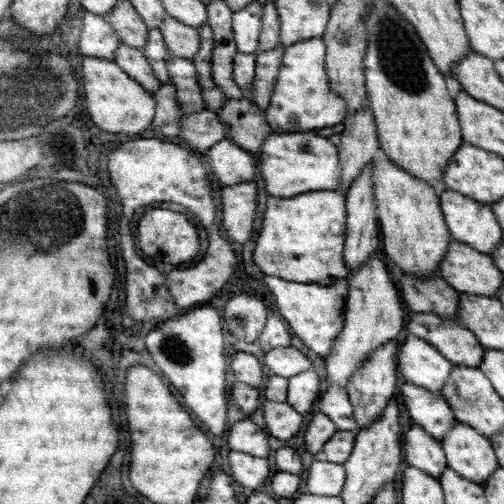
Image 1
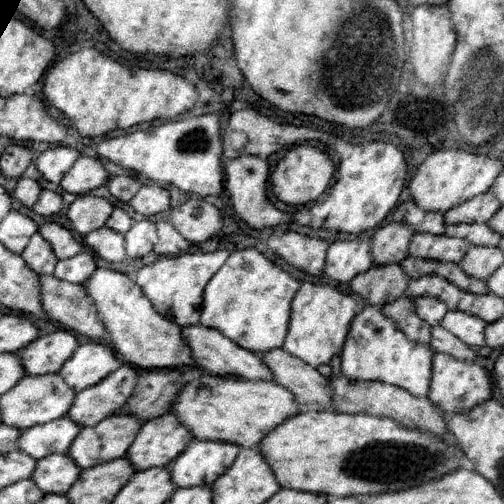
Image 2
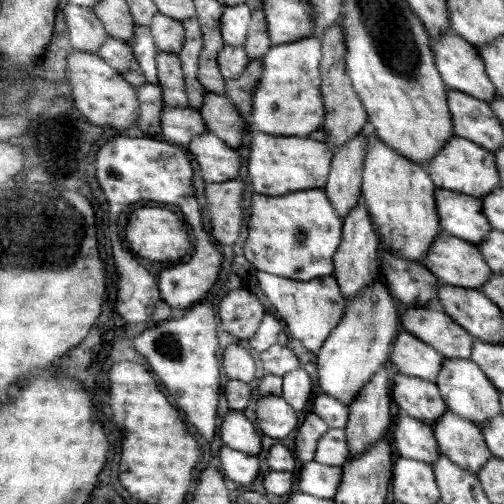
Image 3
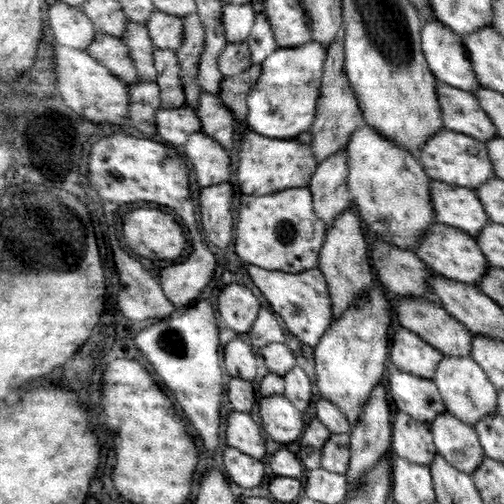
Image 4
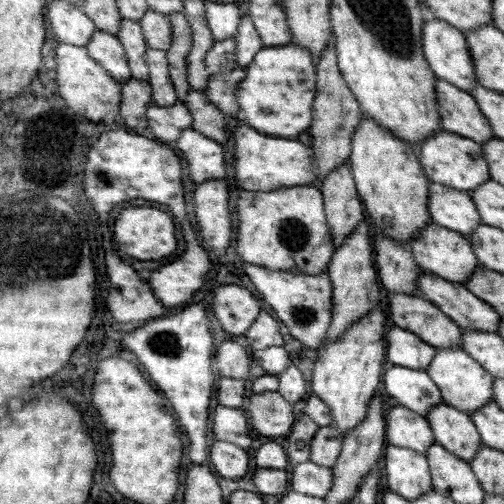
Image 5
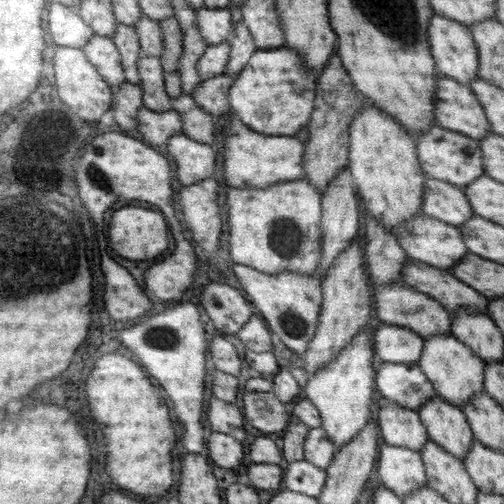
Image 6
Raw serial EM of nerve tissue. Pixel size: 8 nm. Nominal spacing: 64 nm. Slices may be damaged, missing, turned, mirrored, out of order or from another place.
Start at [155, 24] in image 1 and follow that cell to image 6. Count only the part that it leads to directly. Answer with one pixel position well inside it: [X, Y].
[126, 6]

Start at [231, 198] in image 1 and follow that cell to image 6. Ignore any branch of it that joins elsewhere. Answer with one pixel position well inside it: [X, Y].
[198, 202]

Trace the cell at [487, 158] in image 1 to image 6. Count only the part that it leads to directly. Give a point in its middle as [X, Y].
[448, 156]

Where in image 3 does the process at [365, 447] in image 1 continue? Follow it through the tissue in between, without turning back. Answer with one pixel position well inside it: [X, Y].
[360, 501]

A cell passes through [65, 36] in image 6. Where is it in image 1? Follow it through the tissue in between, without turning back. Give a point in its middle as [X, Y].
[98, 40]

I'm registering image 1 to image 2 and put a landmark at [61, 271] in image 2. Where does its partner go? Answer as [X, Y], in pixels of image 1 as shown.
[342, 422]

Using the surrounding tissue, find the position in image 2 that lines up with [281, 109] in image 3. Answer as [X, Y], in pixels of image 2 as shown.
[373, 333]

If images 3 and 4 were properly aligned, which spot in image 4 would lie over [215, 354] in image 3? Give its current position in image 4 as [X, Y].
[220, 352]

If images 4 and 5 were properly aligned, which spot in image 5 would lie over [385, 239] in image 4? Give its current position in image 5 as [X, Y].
[391, 244]

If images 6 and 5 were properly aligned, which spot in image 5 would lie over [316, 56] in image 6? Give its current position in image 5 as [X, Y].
[313, 59]

